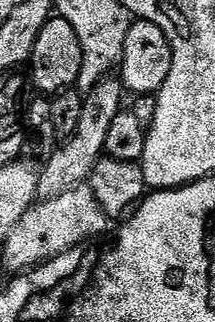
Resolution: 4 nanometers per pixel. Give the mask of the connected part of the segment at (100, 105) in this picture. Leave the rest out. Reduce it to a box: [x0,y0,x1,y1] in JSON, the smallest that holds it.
[39,75,125,199]

